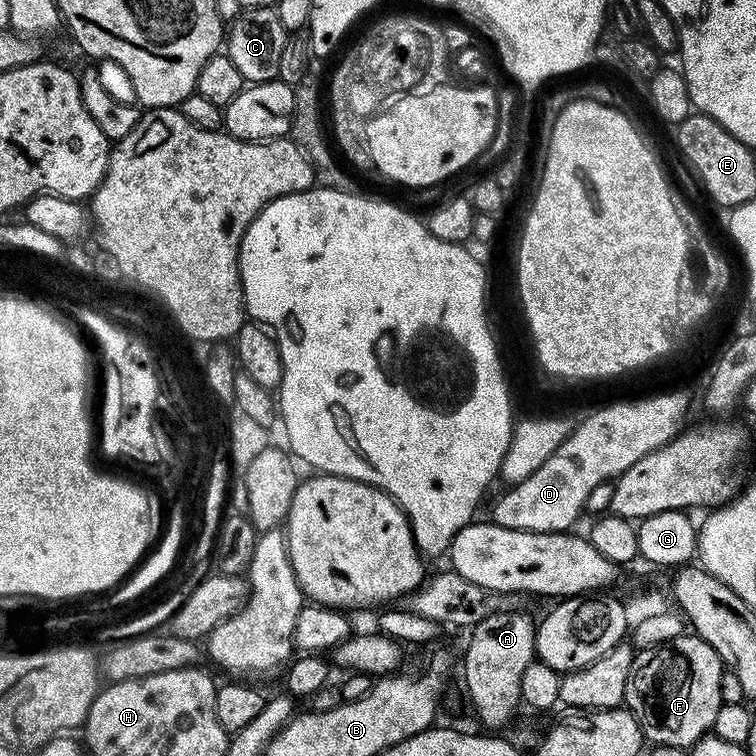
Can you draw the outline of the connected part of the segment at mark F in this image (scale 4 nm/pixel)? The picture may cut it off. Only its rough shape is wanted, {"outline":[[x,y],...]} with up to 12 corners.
{"outline":[[695,634],[637,651],[630,688],[652,746],[691,750],[725,664]]}

